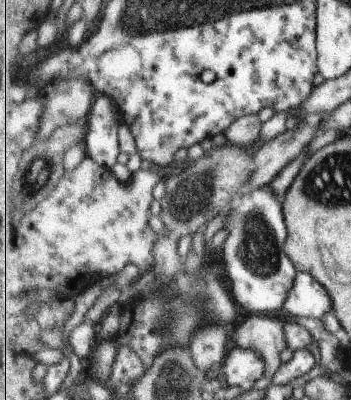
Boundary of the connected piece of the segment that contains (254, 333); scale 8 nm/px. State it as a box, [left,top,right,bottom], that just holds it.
[230,314,289,377]

